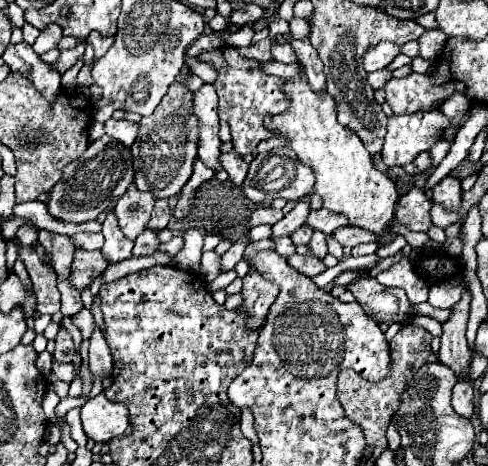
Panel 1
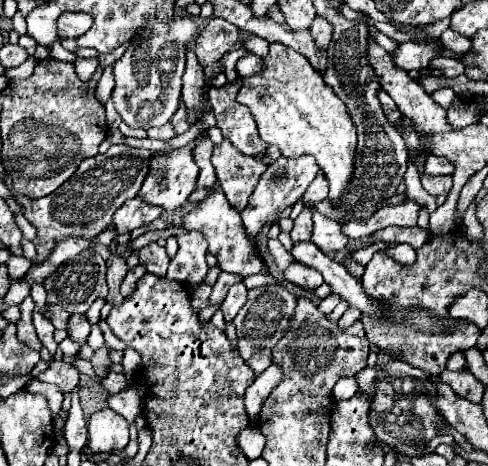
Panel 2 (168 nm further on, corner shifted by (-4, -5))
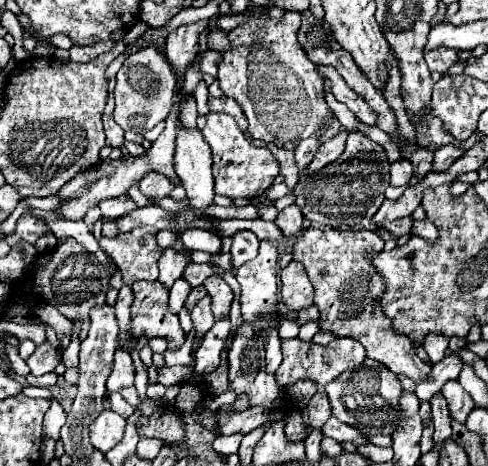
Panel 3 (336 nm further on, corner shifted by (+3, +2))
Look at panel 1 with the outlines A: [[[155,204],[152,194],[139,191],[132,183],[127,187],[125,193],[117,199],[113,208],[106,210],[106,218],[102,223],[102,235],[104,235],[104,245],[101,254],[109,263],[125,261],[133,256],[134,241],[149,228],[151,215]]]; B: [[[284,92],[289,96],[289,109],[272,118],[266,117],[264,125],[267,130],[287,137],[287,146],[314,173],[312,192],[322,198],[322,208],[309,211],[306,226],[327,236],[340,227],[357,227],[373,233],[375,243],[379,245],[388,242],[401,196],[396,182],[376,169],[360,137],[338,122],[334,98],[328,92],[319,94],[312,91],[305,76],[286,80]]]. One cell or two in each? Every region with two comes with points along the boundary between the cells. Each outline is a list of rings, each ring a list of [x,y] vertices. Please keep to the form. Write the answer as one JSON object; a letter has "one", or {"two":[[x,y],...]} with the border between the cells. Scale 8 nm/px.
{"A":{"two":[[113,208],[116,222],[121,232],[133,241]]},"B":{"two":[[322,208],[340,214],[347,221],[347,226]]}}

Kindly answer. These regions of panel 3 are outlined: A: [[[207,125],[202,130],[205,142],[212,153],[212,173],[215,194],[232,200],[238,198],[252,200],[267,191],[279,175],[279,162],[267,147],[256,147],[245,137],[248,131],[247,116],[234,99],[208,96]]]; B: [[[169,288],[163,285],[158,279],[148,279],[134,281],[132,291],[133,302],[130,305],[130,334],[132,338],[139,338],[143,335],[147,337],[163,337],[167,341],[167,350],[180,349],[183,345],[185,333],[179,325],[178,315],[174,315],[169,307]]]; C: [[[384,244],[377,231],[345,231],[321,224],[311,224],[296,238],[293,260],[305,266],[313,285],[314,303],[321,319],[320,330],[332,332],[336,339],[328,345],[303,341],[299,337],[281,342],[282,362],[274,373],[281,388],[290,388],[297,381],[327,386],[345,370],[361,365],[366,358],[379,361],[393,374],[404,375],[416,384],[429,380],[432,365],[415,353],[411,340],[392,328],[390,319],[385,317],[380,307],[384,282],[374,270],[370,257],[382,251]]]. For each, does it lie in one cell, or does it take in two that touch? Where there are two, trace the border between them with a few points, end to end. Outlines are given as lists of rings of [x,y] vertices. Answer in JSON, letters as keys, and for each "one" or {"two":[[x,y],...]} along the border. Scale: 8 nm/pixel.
{"A":{"two":[[209,112],[214,111],[228,114],[244,134]]},"B":"one","C":{"two":[[336,336],[349,335],[355,337],[364,347],[367,357]]}}

